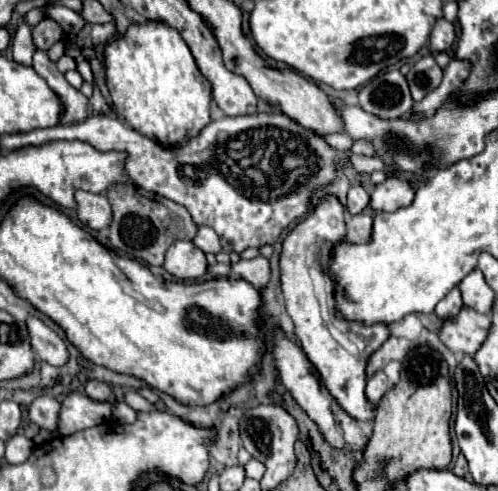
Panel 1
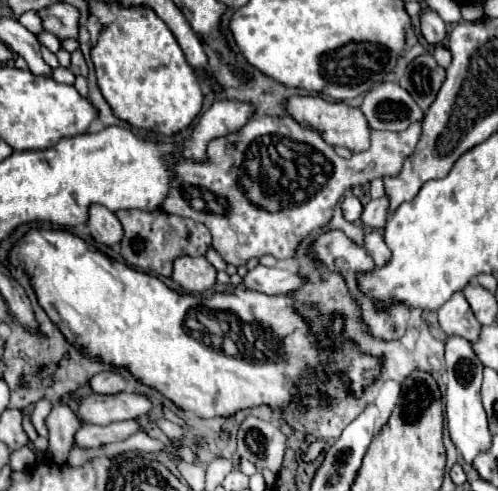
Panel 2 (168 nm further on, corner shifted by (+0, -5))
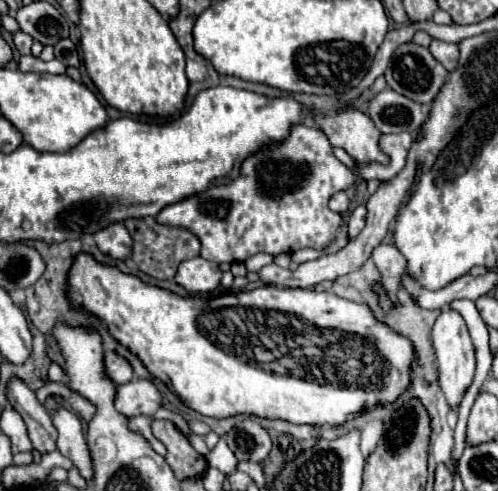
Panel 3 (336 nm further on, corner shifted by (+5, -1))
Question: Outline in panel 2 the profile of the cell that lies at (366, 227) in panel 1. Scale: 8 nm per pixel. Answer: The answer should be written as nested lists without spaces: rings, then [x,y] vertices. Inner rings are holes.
[[[366,231],[364,233],[364,249],[370,253],[376,265],[384,265],[390,259],[390,249],[386,247],[382,235],[378,231]]]

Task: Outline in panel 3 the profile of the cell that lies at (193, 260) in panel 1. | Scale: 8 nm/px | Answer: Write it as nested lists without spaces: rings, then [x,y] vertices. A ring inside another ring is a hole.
[[[193,257],[179,265],[175,281],[189,293],[213,293],[221,283],[221,275],[223,271],[217,263]]]

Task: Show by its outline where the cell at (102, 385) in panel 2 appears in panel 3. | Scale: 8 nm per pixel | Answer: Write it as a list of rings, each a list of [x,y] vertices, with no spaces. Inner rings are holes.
[[[105,351],[105,373],[117,385],[123,385],[133,377],[133,369],[131,369],[129,361],[113,351]]]

